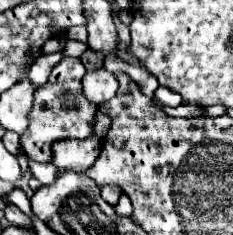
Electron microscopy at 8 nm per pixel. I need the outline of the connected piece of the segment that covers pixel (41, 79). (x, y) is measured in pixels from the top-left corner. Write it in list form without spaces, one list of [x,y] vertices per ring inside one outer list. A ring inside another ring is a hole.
[[[56,51],[56,53],[50,53],[50,55],[44,55],[44,59],[36,59],[30,67],[30,79],[34,83],[34,87],[40,87],[48,81],[48,75],[52,71],[52,67],[62,59],[62,51]]]

